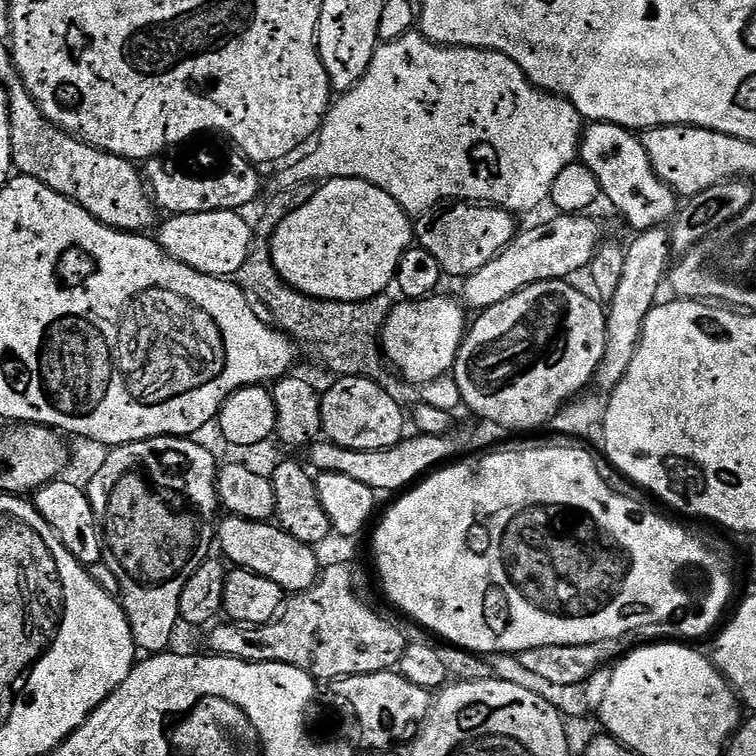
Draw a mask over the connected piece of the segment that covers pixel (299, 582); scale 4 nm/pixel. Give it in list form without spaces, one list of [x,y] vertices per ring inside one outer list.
[[[231,514],[219,521],[218,548],[224,551],[223,559],[229,565],[245,568],[262,578],[270,578],[270,582],[274,582],[288,594],[304,592],[312,587],[322,568],[316,561],[313,545],[298,542],[298,538],[286,534],[275,523],[243,520],[242,517]]]

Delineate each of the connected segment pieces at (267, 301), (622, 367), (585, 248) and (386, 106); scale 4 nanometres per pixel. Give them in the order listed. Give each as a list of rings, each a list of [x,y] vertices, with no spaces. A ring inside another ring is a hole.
[[[253,239],[248,260],[236,271],[235,283],[246,294],[248,304],[266,324],[283,332],[297,345],[309,348],[330,371],[341,376],[365,376],[373,380],[394,402],[408,410],[417,404],[431,403],[432,396],[422,384],[412,384],[386,363],[382,351],[382,333],[394,307],[391,295],[381,294],[369,300],[319,300],[297,292],[285,284],[272,264],[272,250],[267,239]]]
[[[667,227],[651,228],[639,233],[632,245],[624,248],[626,262],[622,273],[622,282],[618,282],[618,290],[614,290],[614,298],[607,305],[606,315],[606,350],[602,354],[602,362],[594,377],[595,387],[600,387],[604,394],[611,394],[626,378],[630,370],[630,362],[634,362],[636,348],[640,344],[642,326],[646,322],[646,314],[655,308],[660,296],[660,284],[665,283],[673,259],[672,241]]]
[[[556,214],[553,217],[553,220],[548,220],[545,224],[530,229],[529,232],[521,231],[495,258],[486,262],[486,266],[482,266],[482,270],[463,277],[462,300],[469,309],[483,310],[490,306],[498,306],[498,302],[506,302],[506,298],[510,298],[526,286],[537,284],[543,280],[568,280],[575,272],[583,273],[587,269],[588,265],[592,263],[592,255],[596,253],[602,243],[599,222],[591,220],[591,215],[588,214]]]
[[[413,30],[402,38],[389,40],[377,47],[364,77],[329,107],[328,115],[325,116],[318,133],[320,144],[313,143],[312,153],[309,156],[304,156],[301,160],[293,159],[291,161],[293,164],[289,168],[282,169],[276,176],[275,187],[283,190],[299,184],[316,184],[338,178],[358,178],[386,190],[386,194],[390,194],[390,198],[394,198],[394,202],[398,202],[398,206],[402,206],[409,214],[428,212],[445,202],[479,202],[505,208],[507,212],[513,214],[532,212],[543,200],[545,203],[551,197],[554,178],[558,178],[558,174],[562,174],[566,166],[577,163],[580,154],[580,138],[585,127],[585,121],[579,110],[569,100],[565,100],[559,94],[544,92],[536,87],[528,81],[526,74],[522,74],[518,62],[506,58],[506,54],[485,48],[445,48],[442,44],[430,42],[419,31]]]

